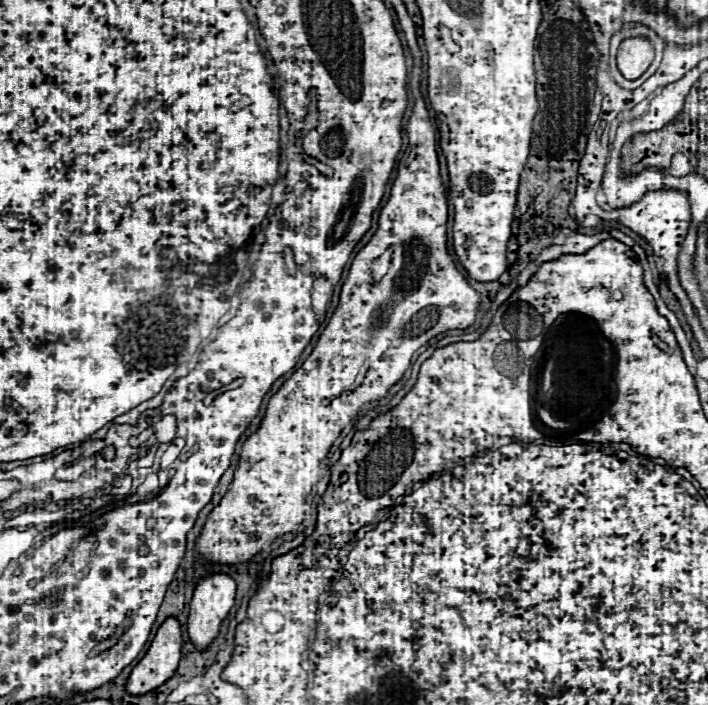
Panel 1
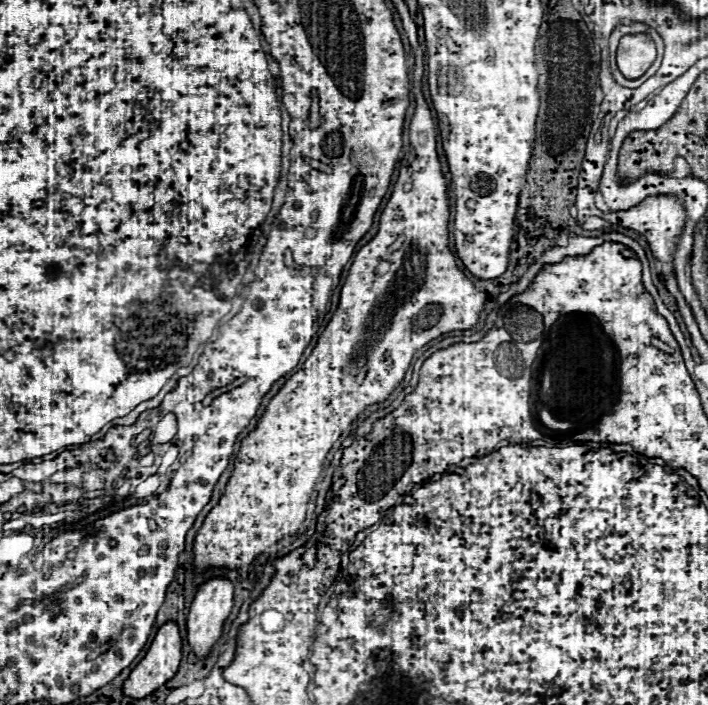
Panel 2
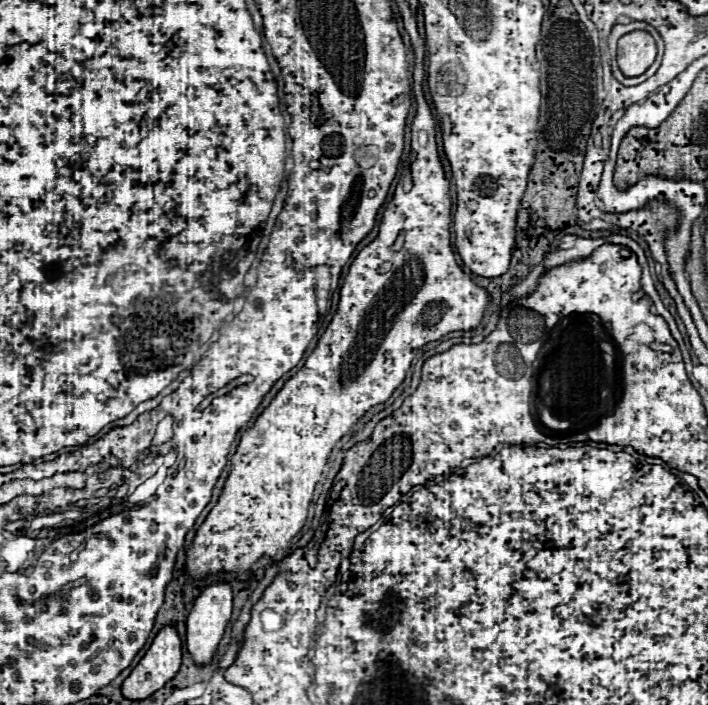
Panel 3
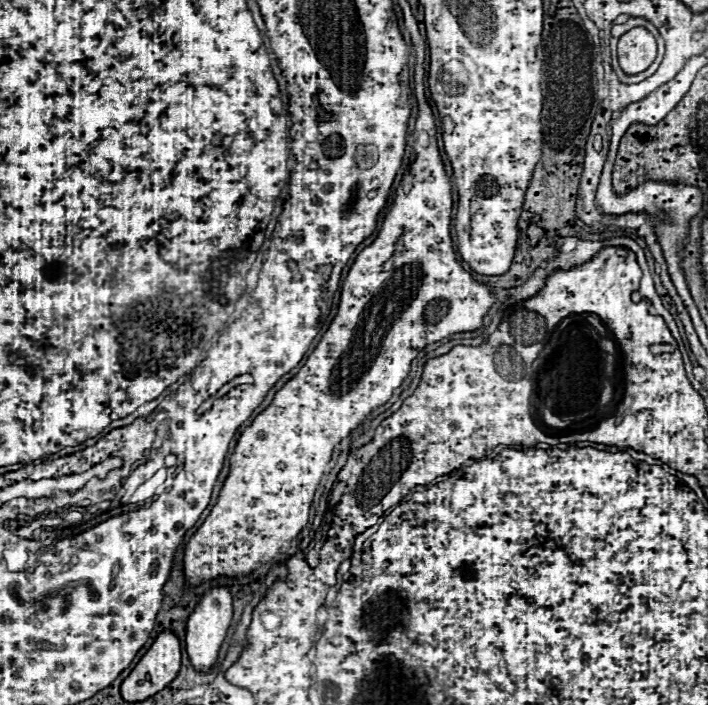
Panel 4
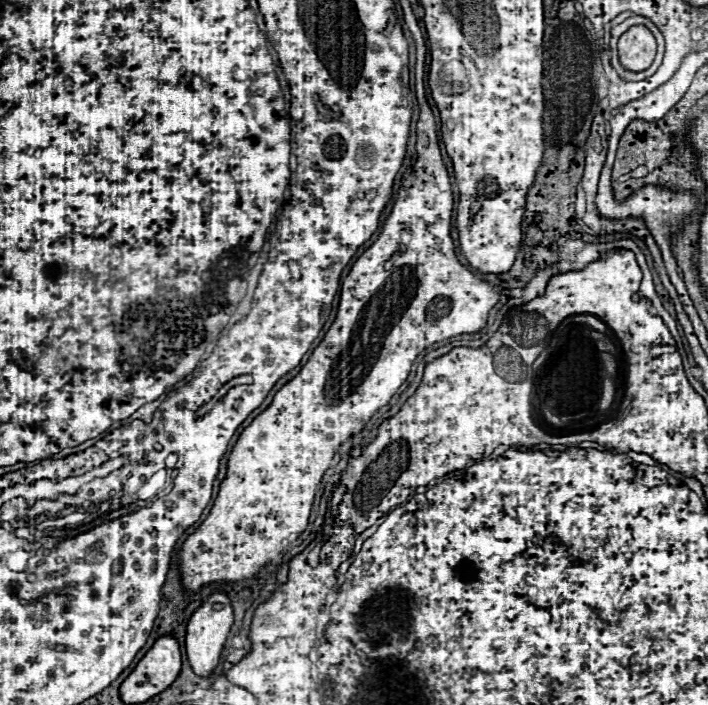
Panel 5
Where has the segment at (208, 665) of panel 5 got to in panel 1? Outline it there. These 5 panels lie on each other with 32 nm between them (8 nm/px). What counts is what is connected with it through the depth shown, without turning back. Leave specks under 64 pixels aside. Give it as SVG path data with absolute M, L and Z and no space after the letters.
M218 572L200 578L188 616L188 634L198 648L206 648L218 636L222 620L234 606L234 594L236 582L228 574Z

